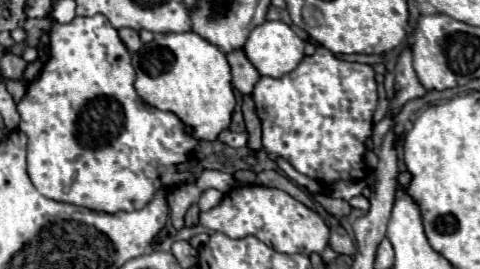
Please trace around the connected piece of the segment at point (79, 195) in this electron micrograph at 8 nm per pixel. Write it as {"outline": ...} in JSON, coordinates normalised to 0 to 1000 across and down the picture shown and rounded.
{"outline":[[[158,59],[142,89],[108,97],[104,216],[83,283],[58,312],[38,424],[38,483],[58,513],[58,654],[104,743],[200,788],[275,788],[300,773],[329,706],[358,706],[400,669],[400,639],[375,639],[371,610],[408,587],[417,528],[388,491],[367,424],[317,401],[283,349],[271,193],[217,59]]]}

